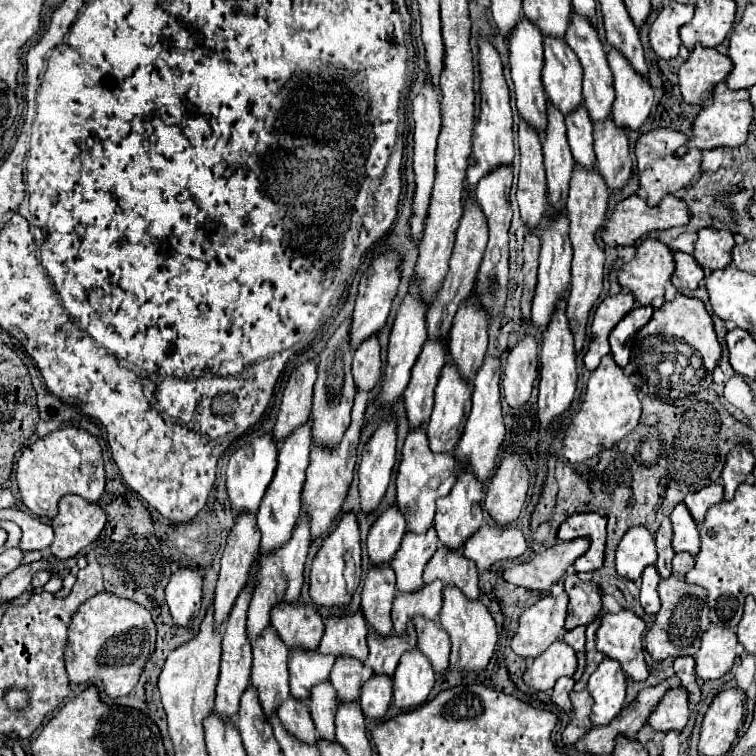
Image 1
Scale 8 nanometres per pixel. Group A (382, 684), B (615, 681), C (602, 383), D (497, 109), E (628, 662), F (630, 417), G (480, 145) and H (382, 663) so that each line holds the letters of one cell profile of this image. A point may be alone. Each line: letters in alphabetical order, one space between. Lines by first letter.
A
B
C F
D G
E
H

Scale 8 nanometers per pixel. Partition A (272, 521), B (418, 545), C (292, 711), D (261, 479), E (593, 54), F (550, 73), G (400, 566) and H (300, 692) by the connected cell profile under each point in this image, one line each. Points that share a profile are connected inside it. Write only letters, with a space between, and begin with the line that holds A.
A
B G
C
D
E
F
H

